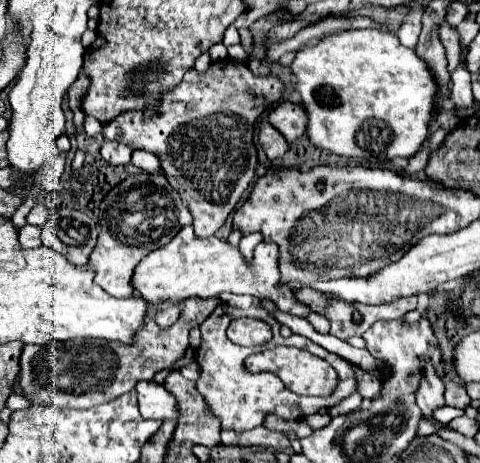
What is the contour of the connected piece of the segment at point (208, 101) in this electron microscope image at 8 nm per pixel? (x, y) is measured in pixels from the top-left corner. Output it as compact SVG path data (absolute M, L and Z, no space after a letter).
M224 59L212 63L206 73L198 73L192 67L174 89L158 95L158 109L146 107L114 117L114 121L104 127L106 139L120 141L132 149L154 153L166 171L168 183L182 195L184 203L190 207L196 237L210 237L224 225L226 217L236 209L242 193L252 183L254 169L258 165L254 125L258 117L266 111L268 101L280 101L282 97L284 83L276 75L254 75L246 63Z

